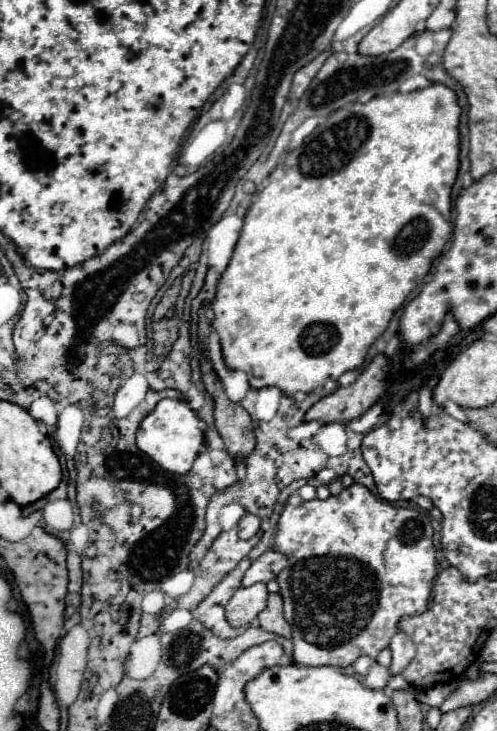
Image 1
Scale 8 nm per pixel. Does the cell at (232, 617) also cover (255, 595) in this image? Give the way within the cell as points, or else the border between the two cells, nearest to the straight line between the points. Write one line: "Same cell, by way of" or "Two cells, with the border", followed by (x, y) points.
Same cell, by way of (244, 617)

